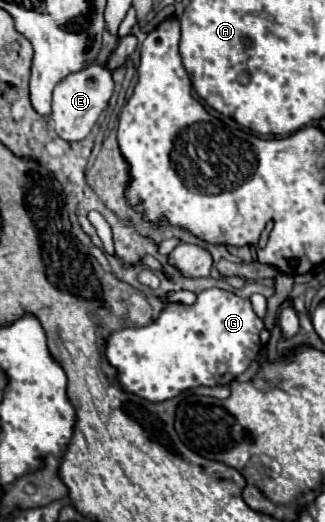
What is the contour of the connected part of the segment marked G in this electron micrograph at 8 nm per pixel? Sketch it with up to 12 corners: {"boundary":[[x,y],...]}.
{"boundary":[[203,290],[111,334],[125,392],[229,384],[259,354],[249,298]]}

